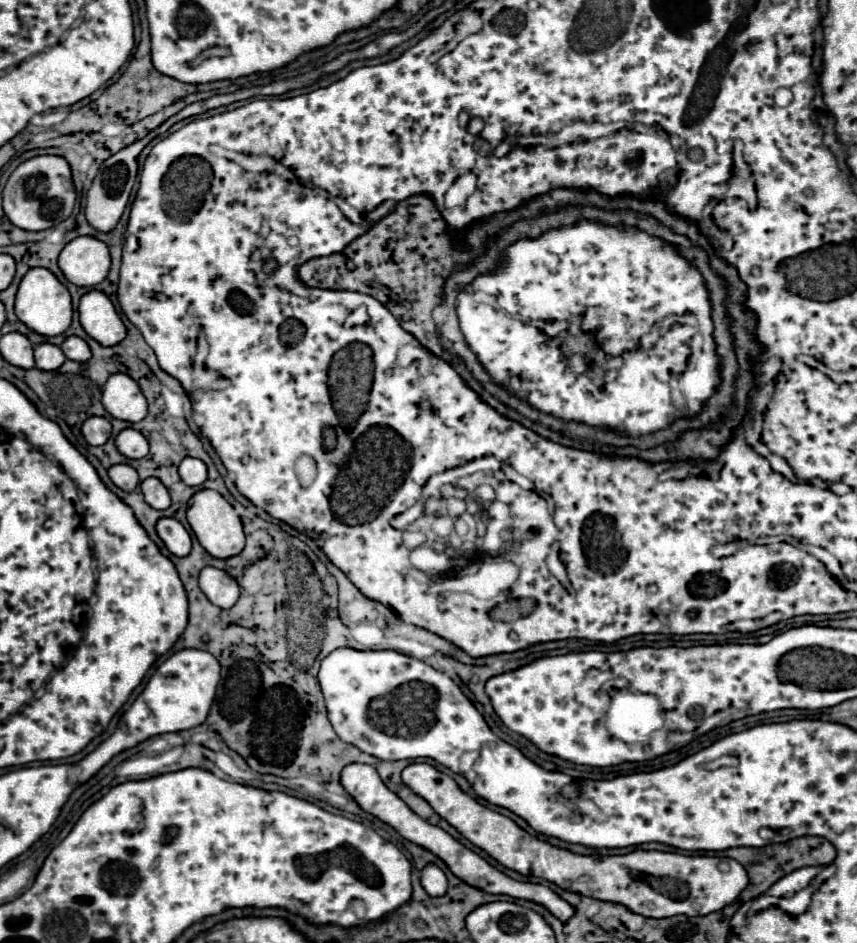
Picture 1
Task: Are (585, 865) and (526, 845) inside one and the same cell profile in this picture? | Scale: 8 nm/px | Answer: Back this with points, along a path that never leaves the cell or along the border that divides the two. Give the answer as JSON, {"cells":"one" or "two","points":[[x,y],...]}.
{"cells":"one","points":[[556,854]]}

